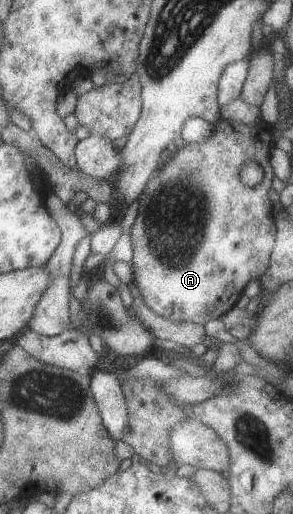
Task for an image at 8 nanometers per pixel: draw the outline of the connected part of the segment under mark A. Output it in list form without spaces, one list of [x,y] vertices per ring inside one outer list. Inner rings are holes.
[[[220,118],[205,142],[184,142],[181,149],[172,149],[173,158],[161,165],[137,198],[137,216],[130,230],[134,283],[145,304],[164,319],[176,323],[189,321],[201,326],[208,320],[219,319],[235,305],[244,286],[250,280],[258,280],[269,266],[277,238],[272,202],[267,196],[267,190],[276,185],[269,164],[274,126],[261,118],[252,126]],[[248,162],[255,162],[263,171],[261,180],[252,187],[244,185],[239,176],[240,166]]]

